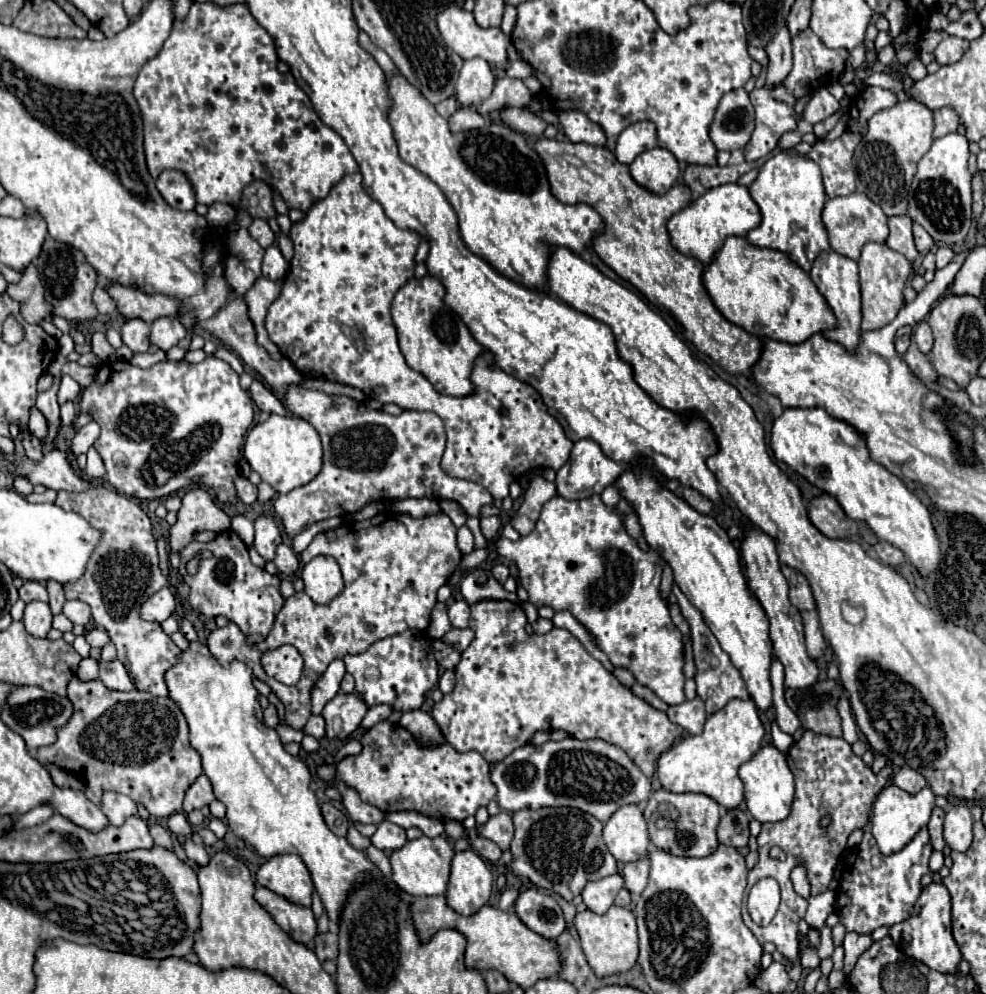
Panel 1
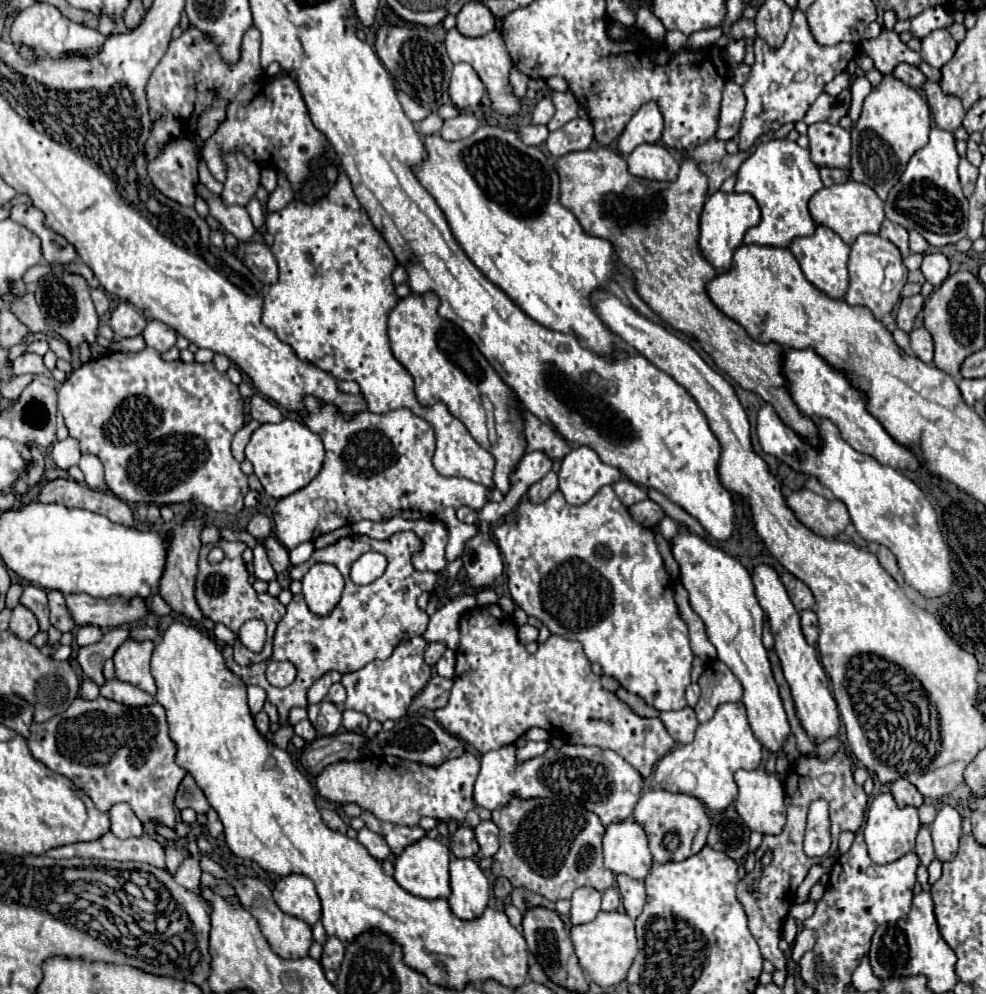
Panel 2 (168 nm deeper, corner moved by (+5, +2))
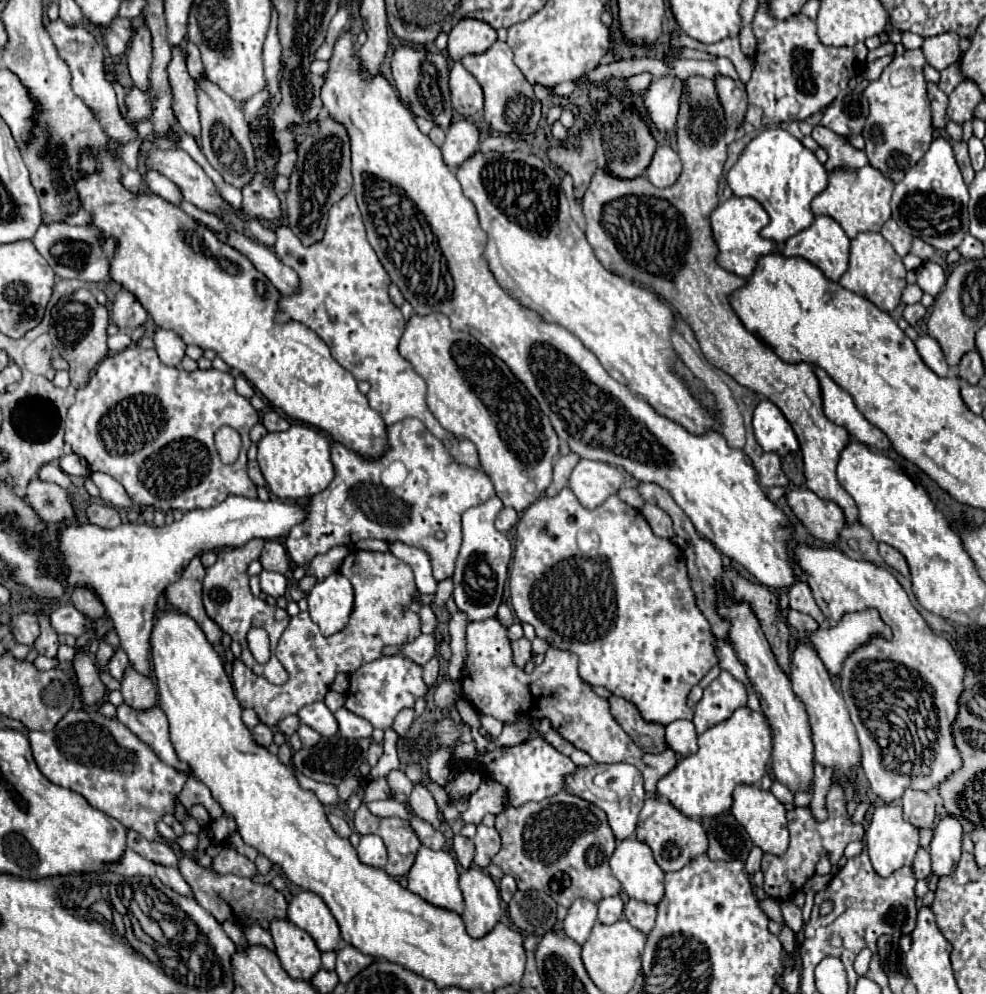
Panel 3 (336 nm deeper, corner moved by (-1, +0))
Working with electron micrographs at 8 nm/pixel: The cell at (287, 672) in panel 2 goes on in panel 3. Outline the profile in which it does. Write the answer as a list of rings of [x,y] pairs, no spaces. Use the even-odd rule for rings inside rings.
[[[251,539],[245,547],[239,549],[221,549],[217,553],[217,563],[213,567],[207,569],[207,575],[203,579],[203,605],[207,615],[221,627],[223,633],[227,633],[233,641],[241,643],[243,649],[243,663],[257,675],[263,675],[267,681],[271,681],[273,685],[283,685],[287,681],[287,671],[283,669],[283,665],[279,663],[279,659],[275,657],[275,647],[277,641],[281,637],[281,633],[285,631],[285,627],[289,625],[289,615],[287,611],[279,609],[277,605],[267,605],[267,601],[257,599],[251,595],[249,591],[249,575],[247,575],[247,567],[251,561],[259,559],[261,549],[263,549],[263,539]],[[253,627],[261,627],[269,633],[271,639],[271,659],[267,663],[257,663],[247,647],[247,631]]]

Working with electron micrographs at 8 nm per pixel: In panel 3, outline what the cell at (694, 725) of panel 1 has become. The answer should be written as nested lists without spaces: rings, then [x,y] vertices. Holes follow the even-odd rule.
[[[673,721],[671,725],[667,725],[667,743],[669,747],[679,755],[679,757],[687,757],[693,755],[697,751],[697,733],[695,733],[695,725],[691,721]]]

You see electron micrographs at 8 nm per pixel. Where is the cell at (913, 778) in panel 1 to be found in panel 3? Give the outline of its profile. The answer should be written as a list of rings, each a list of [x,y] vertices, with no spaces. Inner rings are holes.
[[[907,789],[903,799],[903,817],[917,829],[933,829],[935,825],[935,801],[925,791]]]

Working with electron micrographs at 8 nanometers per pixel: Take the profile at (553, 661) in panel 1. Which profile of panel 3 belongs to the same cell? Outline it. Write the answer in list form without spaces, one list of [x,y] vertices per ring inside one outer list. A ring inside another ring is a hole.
[[[497,619],[469,623],[465,639],[467,639],[467,657],[461,675],[463,699],[467,699],[477,713],[493,715],[503,723],[511,723],[521,715],[533,719],[547,717],[551,721],[551,727],[561,737],[565,737],[577,749],[589,753],[595,763],[635,765],[645,779],[645,791],[649,795],[657,793],[657,781],[663,779],[663,775],[667,775],[675,767],[677,755],[671,749],[665,749],[661,755],[643,753],[633,743],[633,739],[617,725],[617,721],[609,711],[609,703],[603,697],[595,695],[591,687],[579,677],[577,655],[549,647],[549,651],[545,653],[545,661],[531,675],[527,675],[523,669],[513,665],[507,629]],[[547,675],[549,679],[553,679],[553,685],[557,685],[557,691],[553,695],[545,695],[545,689],[537,685],[539,679]]]

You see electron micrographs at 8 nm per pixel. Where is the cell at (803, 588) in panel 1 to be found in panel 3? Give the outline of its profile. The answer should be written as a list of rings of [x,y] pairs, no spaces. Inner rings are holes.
[[[795,583],[791,589],[789,589],[789,607],[791,609],[797,609],[801,613],[807,613],[811,615],[817,623],[823,623],[825,617],[821,613],[821,609],[817,607],[813,595],[811,595],[811,589],[809,585],[805,583]]]

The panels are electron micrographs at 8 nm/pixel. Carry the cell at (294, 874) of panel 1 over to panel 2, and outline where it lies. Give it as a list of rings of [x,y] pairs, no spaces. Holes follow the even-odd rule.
[[[301,873],[281,877],[273,887],[273,897],[285,913],[301,917],[309,925],[315,925],[321,919],[321,903],[315,885]]]

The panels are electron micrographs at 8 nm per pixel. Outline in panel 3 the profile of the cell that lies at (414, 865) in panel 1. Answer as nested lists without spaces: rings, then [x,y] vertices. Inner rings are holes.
[[[419,847],[417,859],[407,875],[409,891],[427,903],[463,913],[463,895],[459,889],[457,863],[447,851],[433,851]]]

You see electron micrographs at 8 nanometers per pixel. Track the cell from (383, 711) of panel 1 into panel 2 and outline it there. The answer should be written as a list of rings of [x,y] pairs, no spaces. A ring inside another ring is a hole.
[[[343,709],[343,727],[347,731],[355,731],[355,733],[363,733],[369,725],[369,717],[365,717],[365,713],[357,713],[357,711],[347,711]]]

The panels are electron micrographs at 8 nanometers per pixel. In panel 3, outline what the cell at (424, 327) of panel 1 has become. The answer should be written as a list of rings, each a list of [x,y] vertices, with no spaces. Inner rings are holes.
[[[433,313],[427,317],[413,315],[403,331],[399,353],[425,379],[427,405],[441,427],[457,439],[469,439],[477,447],[481,469],[491,479],[495,495],[503,501],[503,507],[511,507],[517,513],[523,513],[523,509],[543,497],[545,489],[551,485],[551,471],[553,461],[559,453],[559,439],[547,415],[539,411],[539,403],[535,401],[535,397],[523,387],[523,383],[511,373],[511,369],[497,355],[491,357],[491,353],[469,333],[453,331],[449,327],[449,319],[441,313]]]

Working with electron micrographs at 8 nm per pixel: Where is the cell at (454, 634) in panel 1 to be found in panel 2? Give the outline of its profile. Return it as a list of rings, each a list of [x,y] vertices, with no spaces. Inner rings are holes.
[[[435,641],[435,643],[429,643],[427,649],[425,649],[425,661],[433,667],[437,663],[437,659],[445,653],[447,645],[441,645],[441,641]]]

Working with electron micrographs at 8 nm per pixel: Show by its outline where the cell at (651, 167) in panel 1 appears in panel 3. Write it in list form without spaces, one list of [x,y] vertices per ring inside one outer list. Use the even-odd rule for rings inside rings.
[[[657,147],[651,165],[647,167],[647,179],[655,187],[669,187],[679,179],[681,161],[671,147]]]

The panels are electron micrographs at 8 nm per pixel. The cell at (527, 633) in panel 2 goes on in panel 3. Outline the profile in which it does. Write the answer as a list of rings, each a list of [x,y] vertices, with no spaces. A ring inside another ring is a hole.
[[[523,637],[519,641],[513,641],[511,649],[513,649],[513,663],[517,667],[525,667],[525,663],[531,659],[531,643]]]

